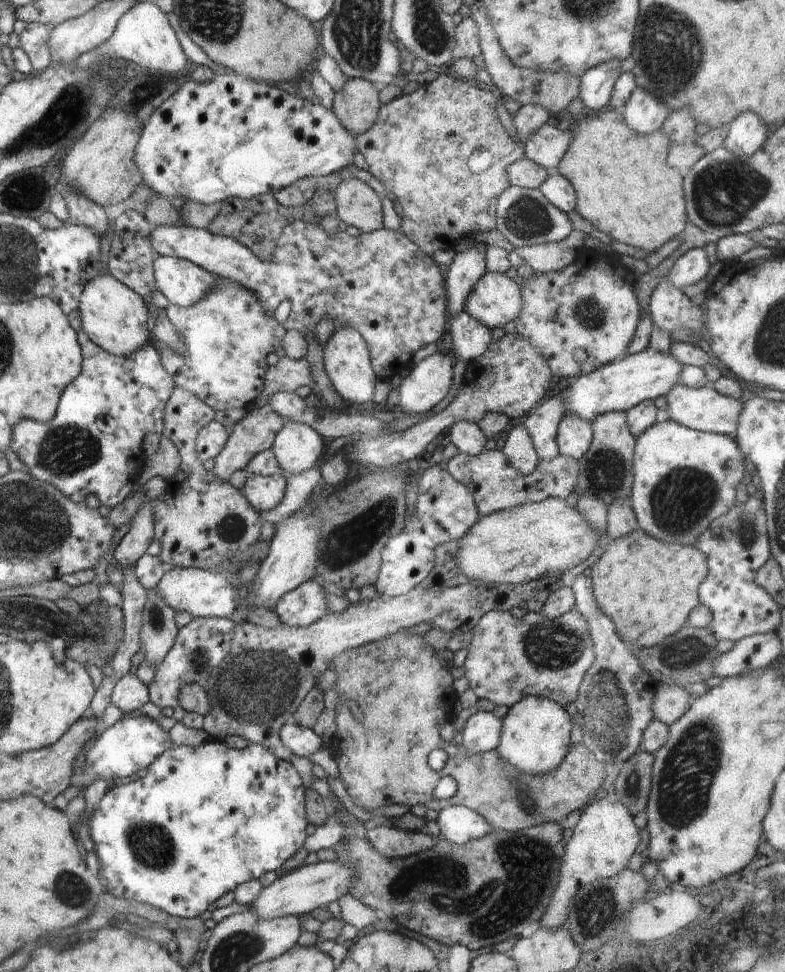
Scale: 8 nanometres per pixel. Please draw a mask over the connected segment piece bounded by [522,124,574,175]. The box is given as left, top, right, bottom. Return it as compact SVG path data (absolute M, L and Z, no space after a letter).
M550 124L540 126L540 130L532 134L532 138L526 138L522 143L525 158L546 168L548 175L556 174L557 166L572 142L572 134L572 129L561 130Z

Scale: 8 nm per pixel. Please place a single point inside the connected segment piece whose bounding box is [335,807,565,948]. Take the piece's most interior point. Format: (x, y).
(513, 893)

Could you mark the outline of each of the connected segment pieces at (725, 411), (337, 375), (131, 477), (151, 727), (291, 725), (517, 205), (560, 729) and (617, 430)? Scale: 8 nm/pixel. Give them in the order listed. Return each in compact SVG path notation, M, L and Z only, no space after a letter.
M680 382L672 384L670 392L664 397L667 402L664 410L668 414L668 420L678 422L678 424L696 431L719 433L734 437L736 428L738 428L738 416L742 412L742 400L734 400L734 398L722 396L712 386L688 388L688 386Z
M352 328L337 330L323 348L323 362L332 389L345 403L367 403L373 400L377 378L372 370L368 346L358 332Z
M79 326L78 340L85 356L84 371L62 392L57 412L48 422L22 420L12 427L10 448L37 480L48 482L74 503L82 504L93 494L101 505L109 507L125 503L140 483L140 471L146 463L146 440L164 431L164 408L176 384L174 376L164 368L155 345L142 347L130 356L114 356L89 340Z
M139 713L123 715L115 726L106 728L100 735L96 735L85 748L85 761L80 773L80 788L90 786L94 780L102 778L112 781L118 777L130 778L138 770L151 767L158 756L172 748L168 732L160 728L156 721Z
M292 721L283 726L279 738L287 749L298 757L308 758L320 751L322 745L322 738L315 734L312 729L300 726Z
M510 186L498 198L495 216L498 231L517 249L525 245L562 242L573 232L573 227L567 214L555 208L554 204L550 204L538 189Z
M526 696L514 704L502 718L502 732L496 746L498 758L524 775L550 774L560 766L571 748L572 728L570 715L564 707L549 699Z
M608 412L598 416L592 423L592 432L593 432L593 440L590 446L590 449L586 452L585 456L582 456L582 459L577 460L578 468L580 469L578 472L578 481L575 483L574 490L578 492L579 496L582 494L592 494L592 496L596 496L598 500L602 500L604 504L606 504L606 508L610 508L610 504L612 502L616 502L616 500L624 500L628 499L631 495L631 489L633 486L633 453L635 450L636 437L630 434L630 430L628 429L628 424L626 424L626 413L625 412Z

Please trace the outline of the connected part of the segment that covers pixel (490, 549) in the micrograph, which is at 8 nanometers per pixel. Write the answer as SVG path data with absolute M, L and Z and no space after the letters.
M543 498L539 502L529 502L522 505L514 505L488 516L480 516L470 531L466 532L460 540L456 540L456 564L460 572L470 581L484 583L485 585L506 584L518 586L543 577L564 575L578 564L586 562L592 552L608 541L608 537L602 532L596 532L580 510L570 504L567 499Z

